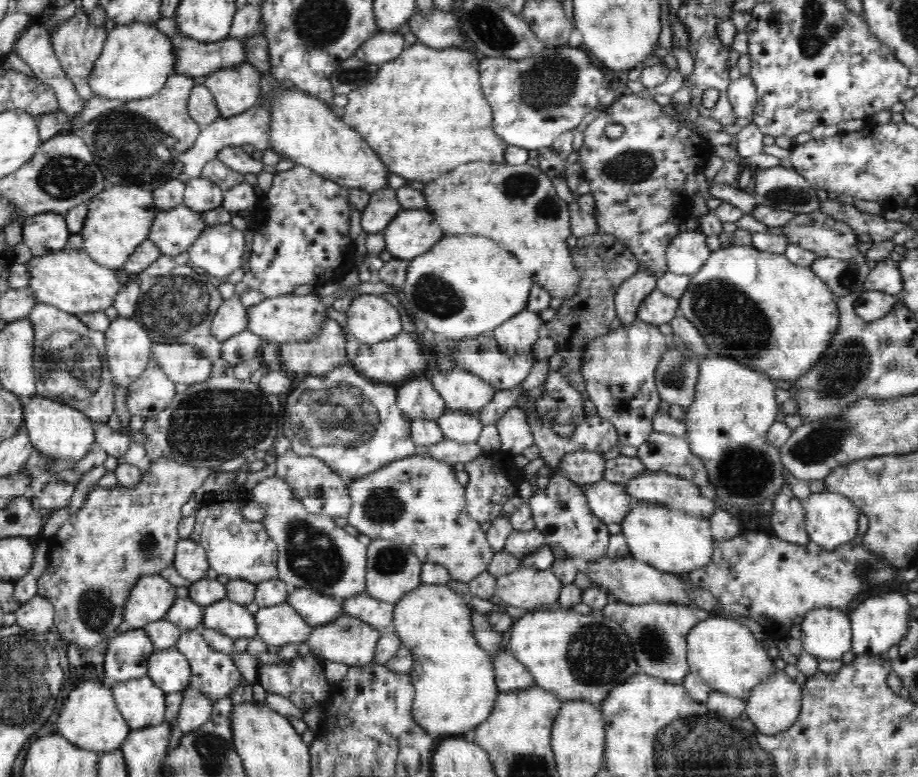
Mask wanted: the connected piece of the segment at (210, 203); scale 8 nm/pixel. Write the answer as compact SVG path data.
M202 176L185 184L183 204L195 211L212 210L223 204L224 190Z

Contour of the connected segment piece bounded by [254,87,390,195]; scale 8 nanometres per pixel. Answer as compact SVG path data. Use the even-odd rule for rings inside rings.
M294 87L262 91L254 105L260 103L270 107L268 144L281 158L290 158L294 164L307 166L347 189L360 188L374 195L382 188L389 188L390 171L366 140L343 122L341 113L334 113L334 109L315 96L303 94Z

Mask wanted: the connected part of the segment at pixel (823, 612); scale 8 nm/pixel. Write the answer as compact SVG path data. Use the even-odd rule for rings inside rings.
M816 608L802 620L801 640L814 658L840 660L852 647L850 617L835 608Z

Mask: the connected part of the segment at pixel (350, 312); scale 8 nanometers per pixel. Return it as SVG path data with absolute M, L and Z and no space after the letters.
M380 294L354 297L345 314L347 330L368 347L394 339L403 332L400 312Z

